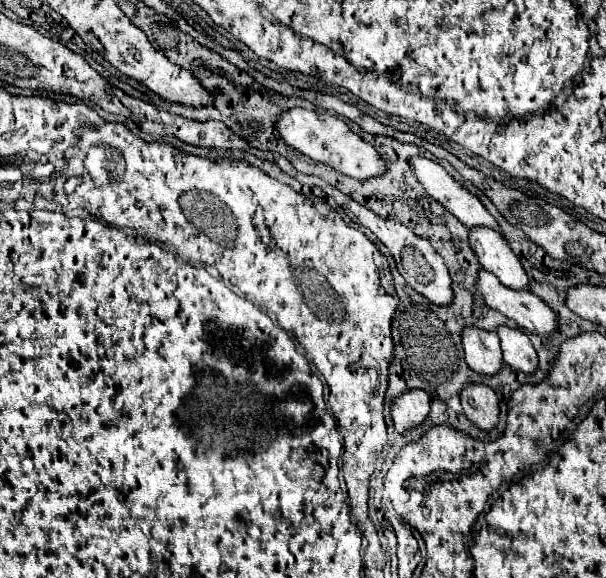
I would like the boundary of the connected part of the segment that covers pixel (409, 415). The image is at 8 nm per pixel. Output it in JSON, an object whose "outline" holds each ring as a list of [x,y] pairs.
{"outline":[[[407,390],[397,396],[391,404],[391,418],[395,422],[395,430],[399,434],[407,434],[411,426],[417,426],[429,414],[431,396],[419,390]]]}

